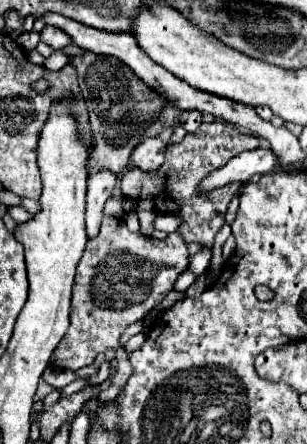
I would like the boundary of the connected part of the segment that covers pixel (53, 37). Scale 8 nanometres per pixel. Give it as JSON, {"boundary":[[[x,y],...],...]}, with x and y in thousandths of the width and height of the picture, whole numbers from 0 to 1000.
{"boundary":[[[150,59],[130,81],[137,81],[137,95],[150,95],[150,99],[156,99],[163,108],[176,108],[176,113],[215,108],[215,104],[228,99],[228,81],[221,81],[215,72],[176,63],[176,59]]]}

